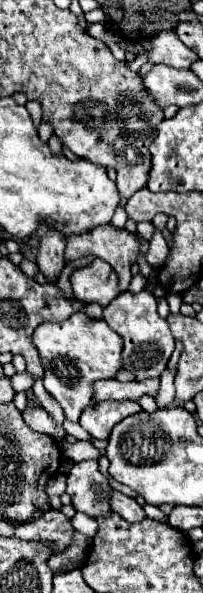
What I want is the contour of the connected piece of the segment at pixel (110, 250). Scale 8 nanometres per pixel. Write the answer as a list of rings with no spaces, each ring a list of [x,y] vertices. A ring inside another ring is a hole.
[[[104,225],[82,235],[70,235],[66,239],[66,259],[80,259],[94,253],[112,265],[112,269],[118,273],[120,289],[126,291],[132,279],[128,271],[138,257],[138,247],[140,243],[126,229],[118,231],[112,225]]]

